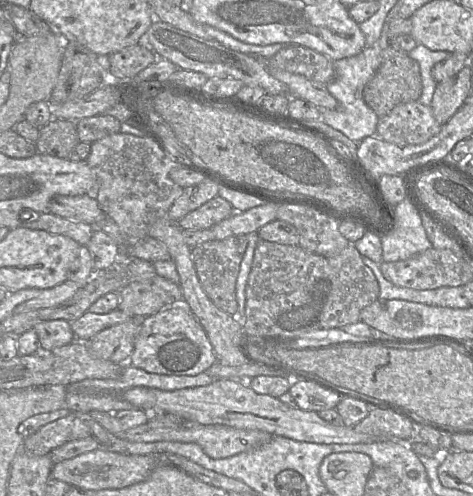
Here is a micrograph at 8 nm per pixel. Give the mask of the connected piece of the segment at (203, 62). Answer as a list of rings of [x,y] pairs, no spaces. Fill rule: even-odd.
[[[155,19],[144,34],[144,42],[156,53],[156,60],[158,57],[165,58],[180,69],[201,72],[208,78],[240,80],[247,86],[262,87],[266,94],[289,95],[287,85],[268,72],[266,60],[269,58],[234,51],[214,39],[198,37],[159,19]]]

